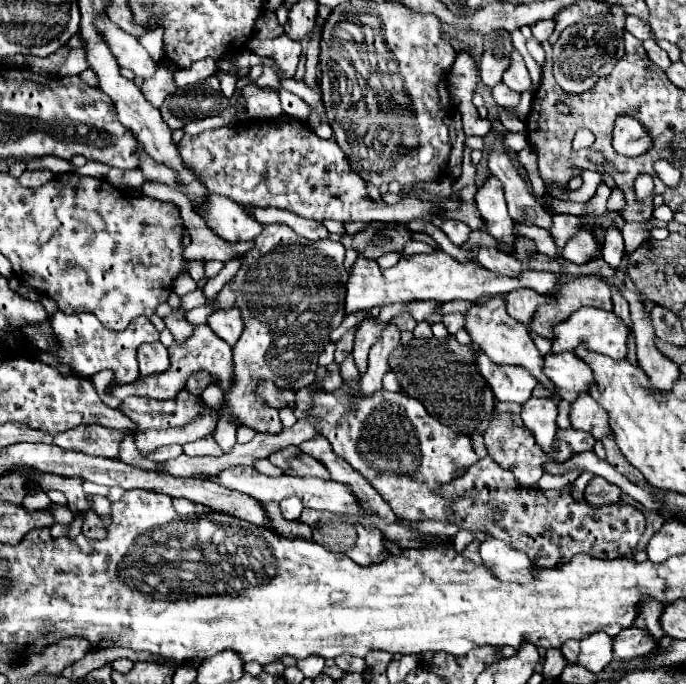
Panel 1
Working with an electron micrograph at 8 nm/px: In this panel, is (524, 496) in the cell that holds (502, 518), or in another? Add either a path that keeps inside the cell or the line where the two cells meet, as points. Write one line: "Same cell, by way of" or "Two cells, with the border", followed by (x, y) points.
Same cell, by way of (513, 509)

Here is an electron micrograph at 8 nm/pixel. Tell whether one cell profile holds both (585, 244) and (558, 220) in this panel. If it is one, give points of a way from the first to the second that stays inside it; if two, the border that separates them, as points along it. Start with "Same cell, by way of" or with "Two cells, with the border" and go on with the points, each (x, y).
Two cells, with the border (560, 250), (563, 250), (563, 247), (566, 247), (567, 243), (576, 234), (579, 234), (579, 231), (583, 229), (588, 230)

